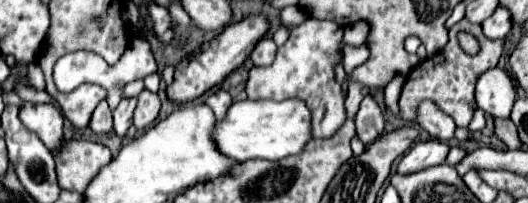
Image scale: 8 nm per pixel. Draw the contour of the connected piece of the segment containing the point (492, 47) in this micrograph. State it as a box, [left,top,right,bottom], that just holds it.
[398,20,504,128]

